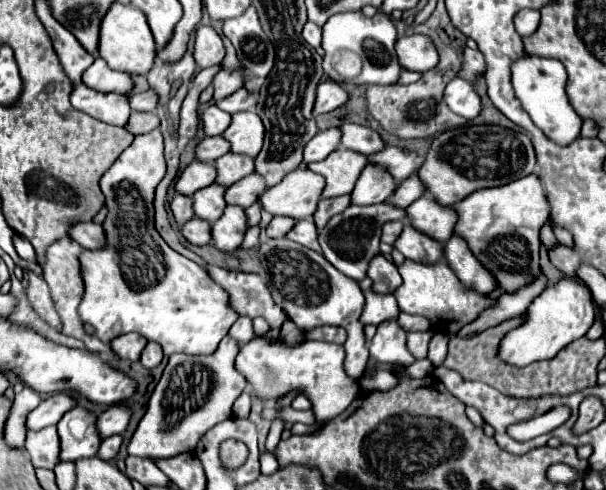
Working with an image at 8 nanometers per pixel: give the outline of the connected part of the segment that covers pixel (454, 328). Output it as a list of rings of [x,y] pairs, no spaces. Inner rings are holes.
[[[404,260],[400,266],[400,276],[402,276],[402,286],[398,286],[392,294],[400,306],[400,310],[408,314],[418,314],[426,316],[432,322],[434,330],[444,330],[450,334],[458,334],[462,326],[474,322],[484,310],[496,304],[494,298],[488,294],[478,294],[476,290],[470,290],[458,282],[458,276],[454,270],[450,270],[450,264],[446,260],[440,260],[436,264],[420,264],[412,260]]]

